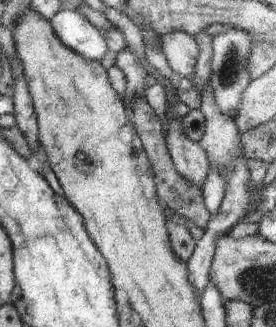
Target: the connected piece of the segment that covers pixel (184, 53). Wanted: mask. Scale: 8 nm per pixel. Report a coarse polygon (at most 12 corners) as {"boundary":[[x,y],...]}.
{"boundary":[[187,32],[161,35],[161,51],[171,70],[193,80],[198,56]]}

